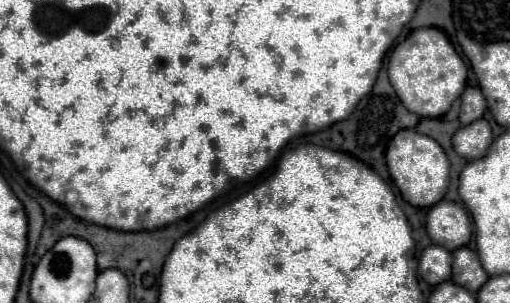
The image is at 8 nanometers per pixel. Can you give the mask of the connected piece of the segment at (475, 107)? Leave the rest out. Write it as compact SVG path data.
M467 87L461 95L461 113L459 121L461 125L469 125L475 119L481 119L485 111L485 97L479 87Z

